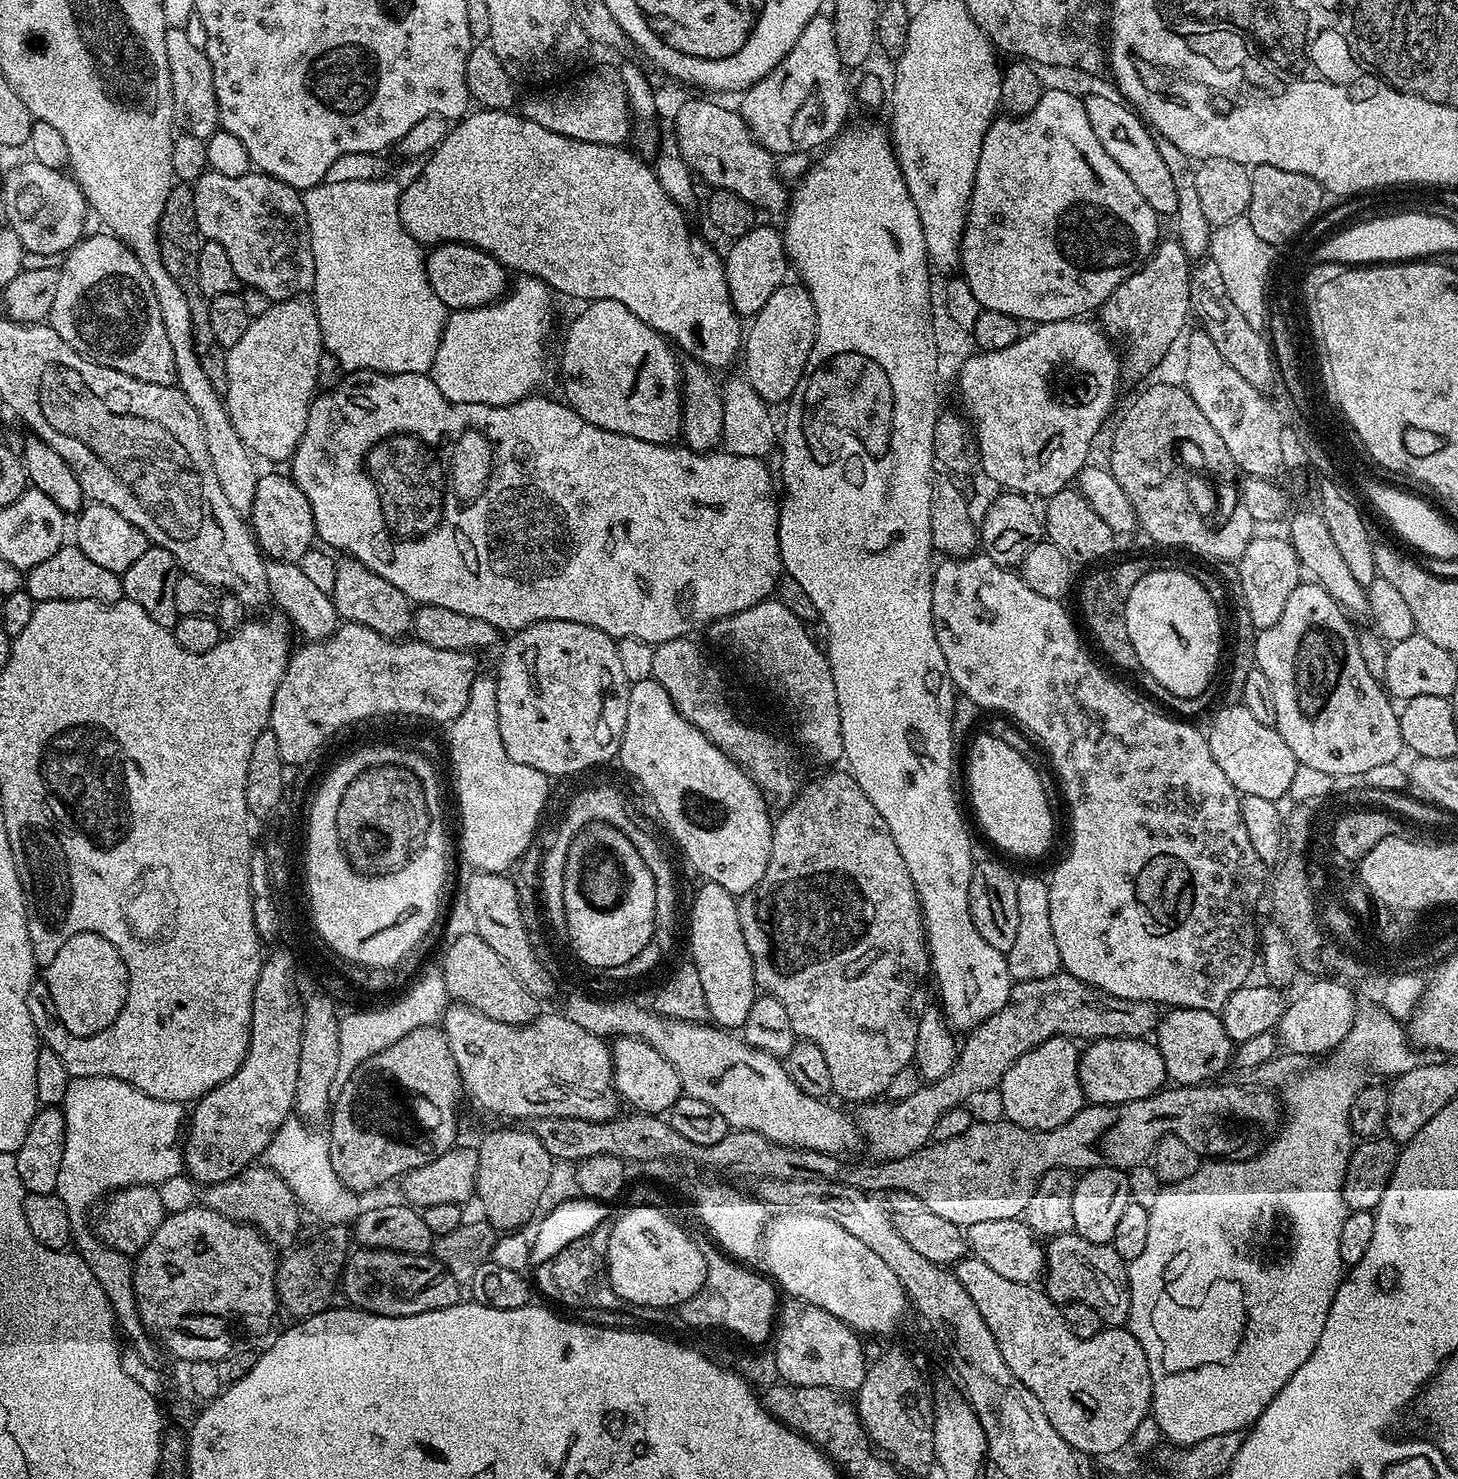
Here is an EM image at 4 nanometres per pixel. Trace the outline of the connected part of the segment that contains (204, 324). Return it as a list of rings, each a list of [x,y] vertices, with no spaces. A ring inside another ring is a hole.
[[[177,183],[172,187],[166,198],[166,206],[162,206],[160,261],[162,266],[166,266],[166,270],[170,270],[170,278],[174,278],[174,282],[178,282],[178,286],[182,286],[182,290],[190,302],[198,362],[202,362],[202,370],[206,370],[206,378],[210,378],[213,386],[224,390],[228,386],[226,382],[226,358],[228,354],[215,338],[214,330],[211,329],[209,301],[202,294],[202,290],[196,281],[201,243],[202,237],[198,230],[198,214],[194,214],[194,191],[187,183]]]

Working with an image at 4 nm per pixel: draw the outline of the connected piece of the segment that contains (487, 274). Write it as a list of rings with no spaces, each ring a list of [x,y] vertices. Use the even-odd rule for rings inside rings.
[[[472,244],[435,245],[427,253],[424,269],[430,286],[434,286],[434,294],[438,294],[438,298],[442,298],[442,302],[450,310],[481,308],[487,304],[494,304],[510,288],[509,269]]]

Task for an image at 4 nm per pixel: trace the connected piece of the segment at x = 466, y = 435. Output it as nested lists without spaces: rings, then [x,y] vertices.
[[[349,372],[343,377],[335,387],[329,387],[321,391],[313,399],[308,411],[308,421],[306,430],[298,442],[296,452],[290,461],[290,475],[296,484],[306,494],[310,502],[310,510],[314,514],[316,523],[316,535],[322,541],[325,540],[332,548],[337,548],[340,554],[347,554],[349,557],[364,563],[374,574],[381,576],[396,586],[409,601],[417,605],[429,604],[430,606],[442,606],[446,610],[458,610],[458,614],[466,614],[474,618],[482,618],[486,622],[493,624],[495,628],[501,630],[519,630],[528,624],[536,623],[539,620],[562,619],[566,622],[584,623],[586,626],[597,627],[604,631],[615,641],[622,639],[636,639],[644,644],[653,646],[662,642],[679,640],[691,637],[692,632],[707,629],[714,620],[723,620],[726,616],[733,616],[758,602],[769,599],[776,591],[782,575],[782,565],[780,563],[780,504],[778,503],[778,492],[772,489],[774,476],[768,472],[765,461],[761,458],[742,458],[723,450],[713,450],[711,452],[695,452],[687,446],[677,446],[676,444],[655,444],[654,442],[642,442],[642,438],[630,438],[626,434],[614,434],[610,430],[602,430],[586,418],[578,415],[573,408],[569,408],[567,403],[559,399],[547,400],[540,394],[533,394],[519,400],[516,404],[506,406],[486,406],[485,404],[463,404],[462,402],[450,402],[438,390],[438,386],[433,382],[428,374],[390,374],[389,372]]]

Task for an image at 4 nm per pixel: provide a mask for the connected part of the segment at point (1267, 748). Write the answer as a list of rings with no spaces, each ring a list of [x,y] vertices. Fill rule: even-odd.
[[[1228,702],[1225,705],[1225,708],[1217,710],[1212,725],[1206,728],[1210,754],[1214,754],[1214,762],[1218,762],[1222,774],[1226,774],[1226,778],[1230,778],[1230,782],[1236,787],[1237,792],[1246,796],[1254,794],[1257,798],[1266,798],[1273,802],[1280,802],[1282,798],[1284,800],[1289,795],[1297,768],[1294,750],[1290,750],[1290,746],[1286,746],[1286,738],[1282,738],[1282,734],[1276,727],[1258,722],[1258,718],[1254,718],[1254,714],[1250,714],[1250,710],[1246,710],[1243,702]]]

